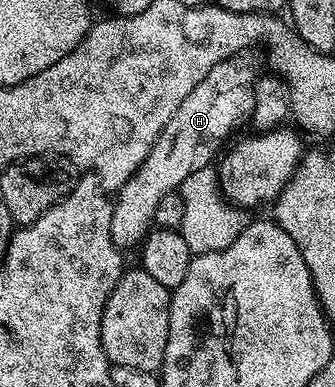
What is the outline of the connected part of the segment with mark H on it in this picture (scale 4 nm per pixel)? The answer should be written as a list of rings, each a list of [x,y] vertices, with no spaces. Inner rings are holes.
[[[253,51],[237,53],[231,59],[225,59],[223,63],[211,67],[211,71],[207,71],[206,77],[191,90],[191,95],[187,95],[187,99],[183,99],[183,103],[179,103],[175,115],[171,115],[171,119],[167,119],[167,127],[163,127],[159,139],[155,139],[147,159],[143,159],[143,163],[137,168],[135,175],[131,175],[131,179],[127,179],[123,188],[117,190],[113,201],[111,235],[114,243],[122,250],[128,251],[132,245],[133,248],[140,246],[141,242],[149,236],[154,228],[155,206],[159,203],[159,199],[163,199],[163,195],[178,192],[185,184],[185,180],[191,175],[195,175],[195,171],[210,168],[218,160],[222,150],[226,148],[227,142],[234,136],[232,133],[252,122],[255,111],[253,87],[257,84],[259,76],[255,54],[256,52]]]

